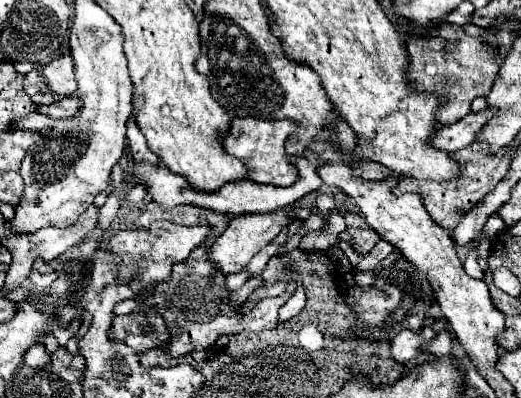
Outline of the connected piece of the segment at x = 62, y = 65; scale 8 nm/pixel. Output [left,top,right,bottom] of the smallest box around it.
[41,56,77,96]

